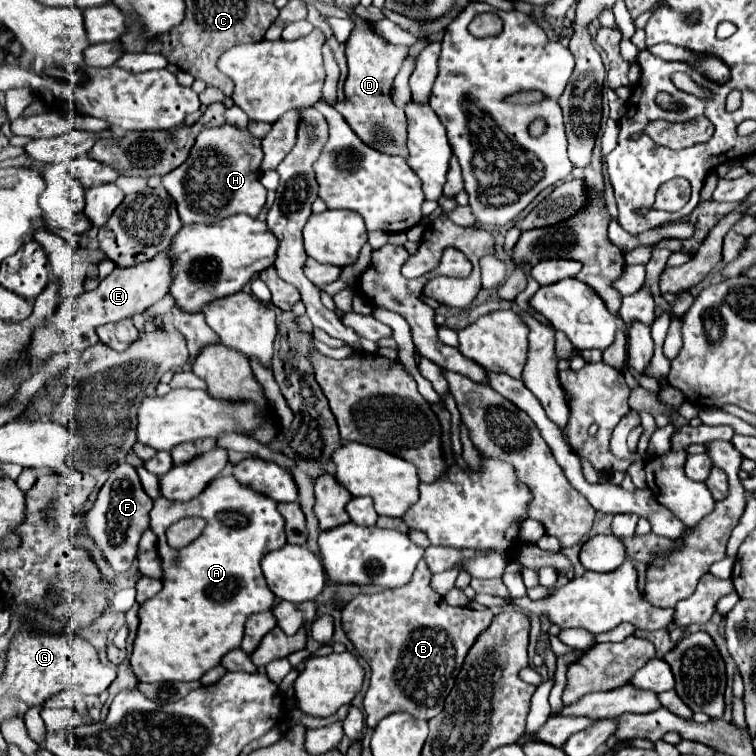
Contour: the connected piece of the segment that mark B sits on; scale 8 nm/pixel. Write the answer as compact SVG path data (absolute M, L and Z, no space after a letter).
M420 560L412 580L402 588L378 594L358 594L342 610L342 628L358 654L370 664L370 688L364 696L366 724L374 728L392 712L408 712L418 720L432 720L442 712L466 652L492 620L492 610L474 612L454 608L430 586L432 572Z

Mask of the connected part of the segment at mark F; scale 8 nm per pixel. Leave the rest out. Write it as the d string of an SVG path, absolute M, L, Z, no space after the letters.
M120 462L116 470L108 476L106 484L100 488L94 508L88 514L84 514L84 518L82 514L76 514L76 532L84 530L88 536L92 536L94 542L102 548L112 568L116 572L124 572L132 566L138 552L140 536L150 526L148 518L150 508L152 508L152 498L146 496L134 466L128 462Z

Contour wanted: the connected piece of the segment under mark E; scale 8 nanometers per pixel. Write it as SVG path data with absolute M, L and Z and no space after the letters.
M162 252L154 256L148 262L130 266L130 268L114 268L110 276L100 280L98 288L92 292L84 292L76 300L62 300L58 304L58 310L50 318L50 324L44 328L38 328L32 336L28 356L30 358L48 358L58 352L78 352L86 350L88 346L98 342L96 328L108 322L118 322L124 318L132 318L134 314L144 312L154 302L162 300L168 294L170 286L170 260L168 252Z

